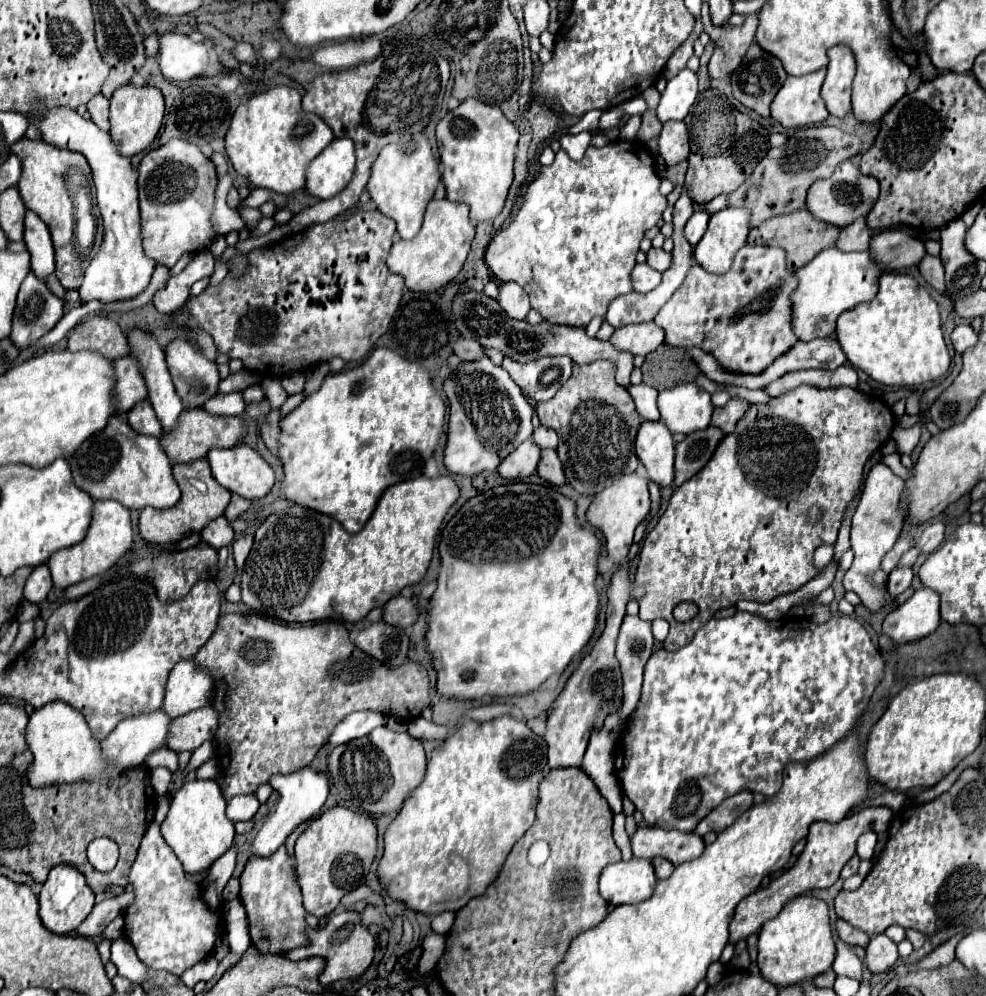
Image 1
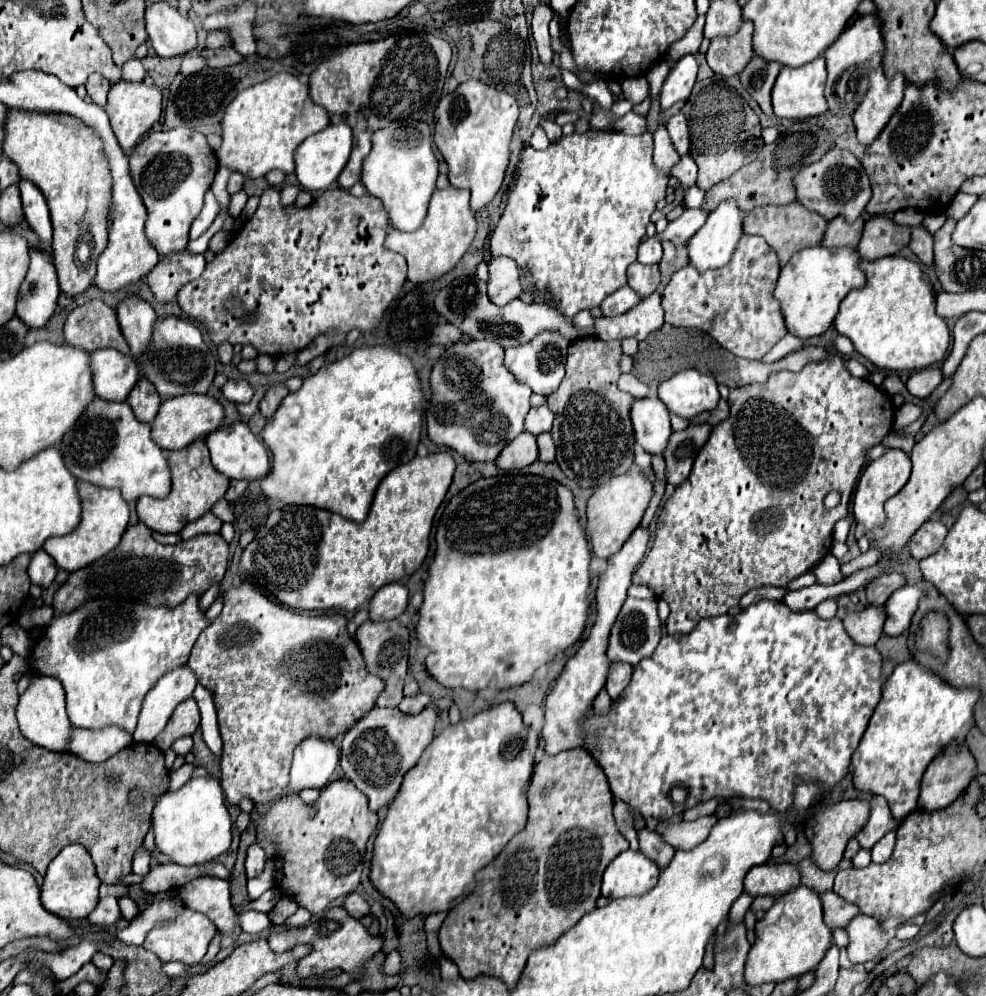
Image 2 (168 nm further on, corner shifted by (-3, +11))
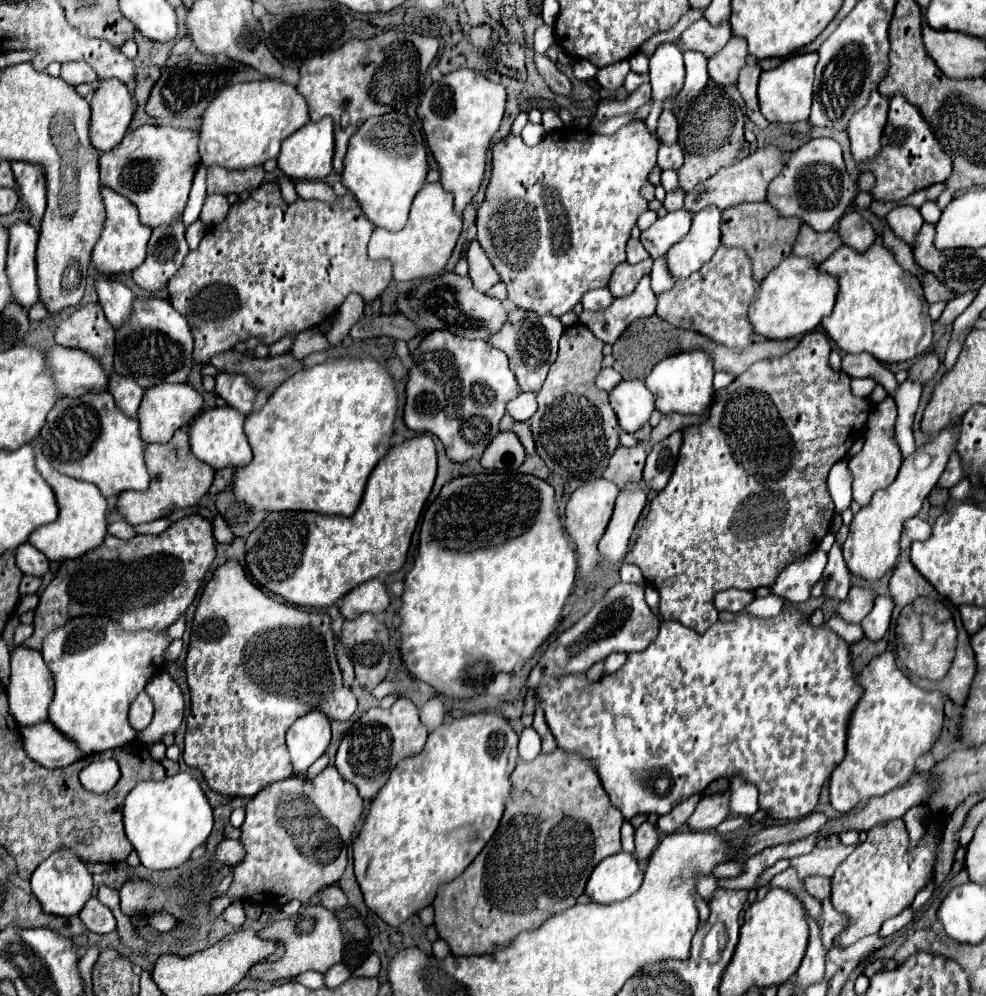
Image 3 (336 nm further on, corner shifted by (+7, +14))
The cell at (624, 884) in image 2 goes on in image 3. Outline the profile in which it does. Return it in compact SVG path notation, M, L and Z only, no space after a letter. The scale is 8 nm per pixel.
M620 851L596 865L584 893L594 903L616 903L640 889L642 875L636 857Z

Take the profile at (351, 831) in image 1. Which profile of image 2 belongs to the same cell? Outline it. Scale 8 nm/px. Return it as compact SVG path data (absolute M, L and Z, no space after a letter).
M336 780L330 782L322 792L320 798L308 808L296 794L280 798L266 816L256 816L256 830L258 834L272 836L280 844L280 854L276 866L280 870L280 886L294 896L298 906L304 906L312 914L320 914L328 908L332 900L338 896L348 896L360 884L362 874L362 856L366 852L366 842L370 834L378 826L378 816L368 810L368 800L350 780Z

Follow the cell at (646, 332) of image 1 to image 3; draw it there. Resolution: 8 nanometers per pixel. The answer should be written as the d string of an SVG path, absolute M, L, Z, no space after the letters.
M644 275L634 293L614 299L610 309L582 311L578 315L578 321L586 325L600 341L612 345L632 321L648 317L654 311L656 311L656 295L650 287L650 275Z

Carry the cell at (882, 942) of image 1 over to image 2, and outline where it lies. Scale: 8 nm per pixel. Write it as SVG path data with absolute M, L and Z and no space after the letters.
M856 916L848 926L848 956L854 964L860 962L868 962L874 960L876 956L880 956L886 946L888 946L888 936L884 932L884 928L878 924L878 920L870 918L870 916Z

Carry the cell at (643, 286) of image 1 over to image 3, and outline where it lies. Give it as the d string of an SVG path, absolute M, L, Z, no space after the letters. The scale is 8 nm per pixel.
M646 259L642 263L630 265L630 263L620 263L608 283L608 291L614 297L624 297L630 295L634 291L634 287L638 285L638 281L642 279L642 275L648 275L652 269L652 259Z

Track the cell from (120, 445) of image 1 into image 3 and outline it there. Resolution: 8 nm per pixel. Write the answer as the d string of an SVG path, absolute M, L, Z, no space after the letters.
M108 391L58 399L40 437L44 457L58 473L98 485L104 497L120 495L128 489L148 489L150 477L144 465L144 441L140 439L138 421L116 409Z

